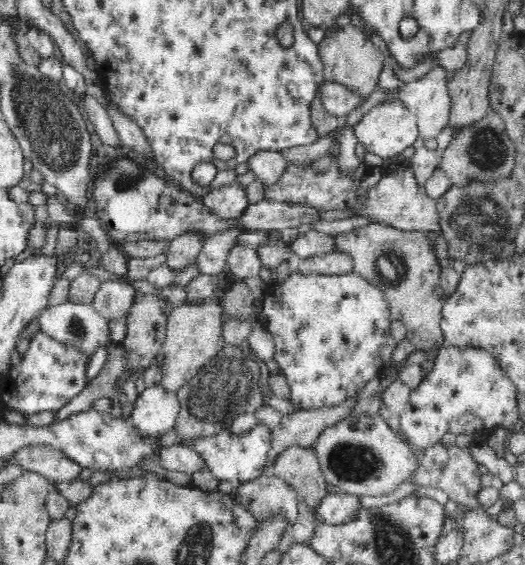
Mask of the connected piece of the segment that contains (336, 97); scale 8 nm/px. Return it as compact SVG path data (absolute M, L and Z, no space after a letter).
M325 82L320 89L320 97L324 108L334 116L345 118L350 112L358 108L358 102L362 106L362 100L368 96L361 96L354 89L345 84Z

